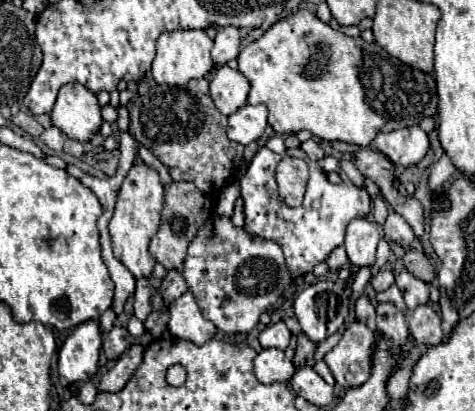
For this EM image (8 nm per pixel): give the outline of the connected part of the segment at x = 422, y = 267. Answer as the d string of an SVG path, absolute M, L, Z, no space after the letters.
M408 250L404 256L404 266L408 268L408 272L412 272L416 278L424 280L424 282L432 282L434 280L434 266L430 264L430 260L424 256L424 252L418 250Z

